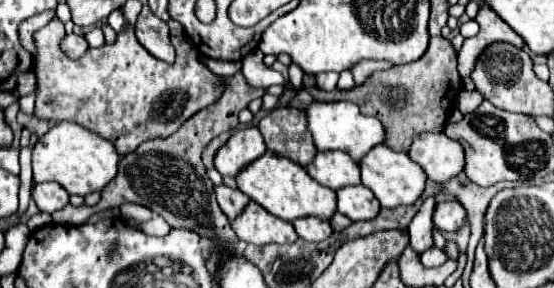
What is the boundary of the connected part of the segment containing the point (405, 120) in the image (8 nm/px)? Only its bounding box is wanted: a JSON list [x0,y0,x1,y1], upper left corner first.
[303,36,461,152]

